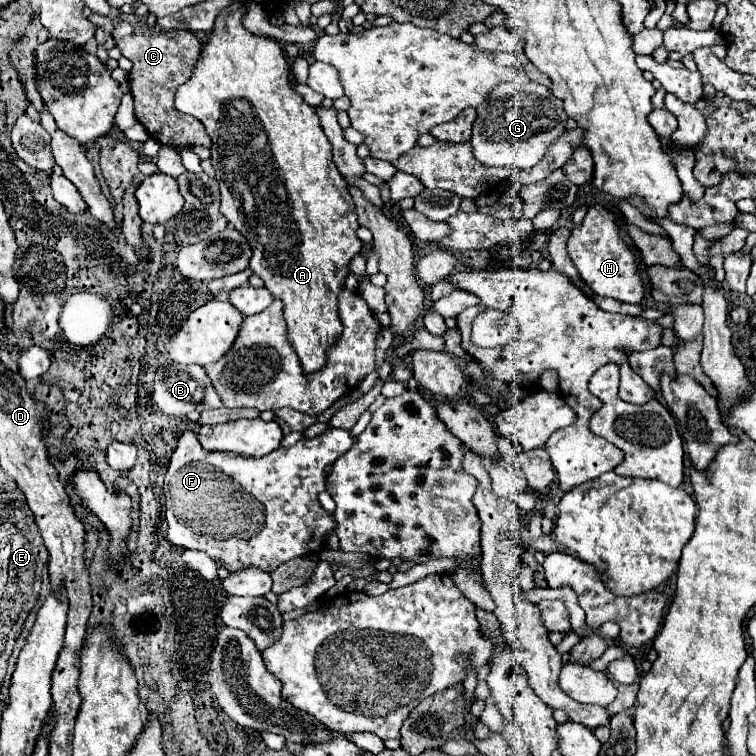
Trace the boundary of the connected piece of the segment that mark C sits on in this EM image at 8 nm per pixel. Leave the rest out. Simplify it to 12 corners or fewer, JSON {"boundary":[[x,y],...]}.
{"boundary":[[190,31],[126,35],[136,119],[170,147],[212,147],[174,107],[200,41]]}

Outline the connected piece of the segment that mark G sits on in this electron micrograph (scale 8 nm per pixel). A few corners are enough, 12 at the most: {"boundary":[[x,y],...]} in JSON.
{"boundary":[[502,83],[476,107],[480,163],[532,169],[566,131],[548,87]]}

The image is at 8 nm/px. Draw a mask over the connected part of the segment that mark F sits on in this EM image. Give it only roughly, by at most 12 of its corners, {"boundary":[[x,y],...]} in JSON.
{"boundary":[[328,429],[262,459],[186,431],[164,477],[170,543],[228,573],[320,553],[318,493],[354,445]]}

